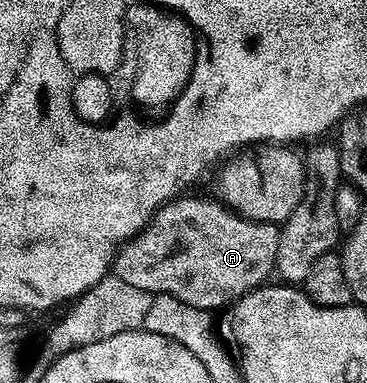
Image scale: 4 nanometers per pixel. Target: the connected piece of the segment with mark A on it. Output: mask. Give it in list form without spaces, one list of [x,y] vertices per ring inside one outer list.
[[[187,197],[173,198],[156,211],[143,230],[117,249],[110,270],[150,295],[174,296],[182,304],[216,312],[269,281],[280,232],[271,222],[255,222],[235,214],[215,197]]]

